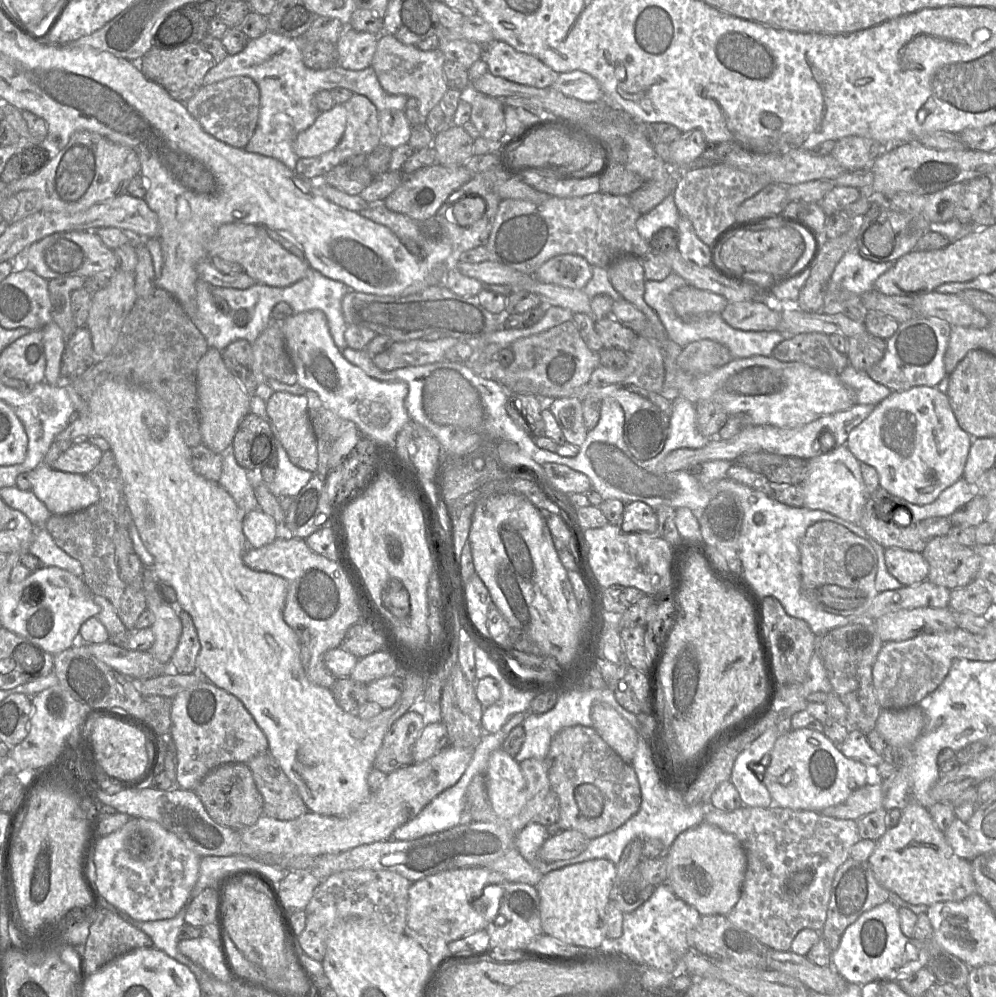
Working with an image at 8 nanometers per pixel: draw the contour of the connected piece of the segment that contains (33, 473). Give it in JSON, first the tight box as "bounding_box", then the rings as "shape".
{"bounding_box":[28,464,99,514],"shape":[[[40,464],[28,472],[28,477],[30,490],[52,514],[69,514],[99,501],[99,491],[86,475],[57,471]]]}

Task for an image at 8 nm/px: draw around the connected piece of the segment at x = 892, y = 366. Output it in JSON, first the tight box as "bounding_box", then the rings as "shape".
{"bounding_box":[865,316,951,392],"shape":[[[918,316],[911,320],[902,322],[899,324],[897,331],[888,340],[886,340],[886,343],[885,343],[886,350],[885,350],[883,358],[877,364],[873,365],[871,368],[865,371],[865,373],[874,381],[888,387],[891,390],[891,392],[907,390],[916,386],[938,386],[943,379],[948,378],[949,376],[947,375],[945,368],[944,368],[944,355],[947,350],[950,333],[951,333],[951,325],[947,323],[946,321],[935,318],[935,317],[928,318],[928,317]]]}

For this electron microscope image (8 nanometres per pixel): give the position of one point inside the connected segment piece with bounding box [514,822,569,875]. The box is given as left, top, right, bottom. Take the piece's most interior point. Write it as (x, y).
(528, 841)

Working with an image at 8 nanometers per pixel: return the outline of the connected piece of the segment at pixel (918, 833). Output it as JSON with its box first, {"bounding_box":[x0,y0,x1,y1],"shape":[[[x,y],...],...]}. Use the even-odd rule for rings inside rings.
{"bounding_box":[867,799,977,907],"shape":[[[910,799],[902,810],[899,823],[893,828],[888,828],[875,843],[875,849],[867,862],[876,881],[890,893],[898,895],[910,904],[929,907],[938,902],[962,901],[977,893],[970,861],[955,854],[944,833],[935,825],[929,810],[914,799]]]}

